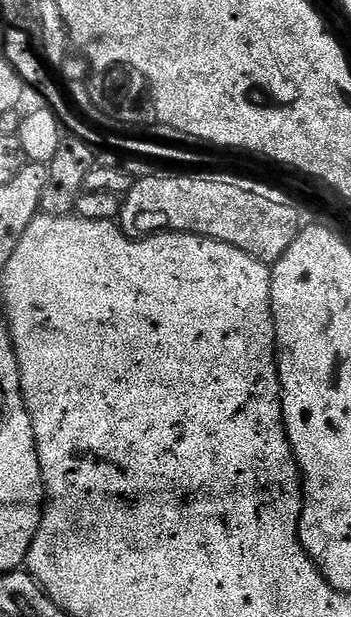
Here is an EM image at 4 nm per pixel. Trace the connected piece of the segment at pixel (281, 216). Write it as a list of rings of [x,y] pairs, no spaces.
[[[164,173],[133,181],[128,193],[123,195],[118,215],[118,225],[129,238],[142,238],[161,232],[197,234],[200,238],[213,238],[230,244],[265,264],[274,264],[294,244],[302,229],[300,210],[292,201],[292,194],[276,194],[268,186],[241,181],[238,178],[203,178],[192,174]]]

